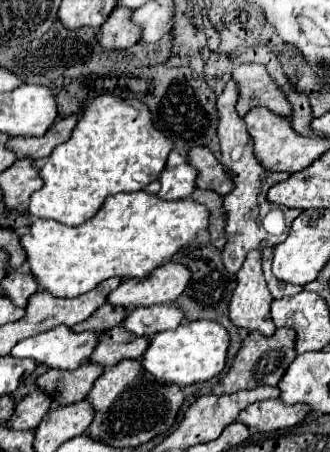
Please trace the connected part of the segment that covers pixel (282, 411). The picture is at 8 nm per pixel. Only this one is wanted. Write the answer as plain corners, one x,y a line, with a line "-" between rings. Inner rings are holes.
268,399
248,405
240,413
238,421
248,425
252,431
276,431
302,423
308,413
308,405
284,405
280,399

